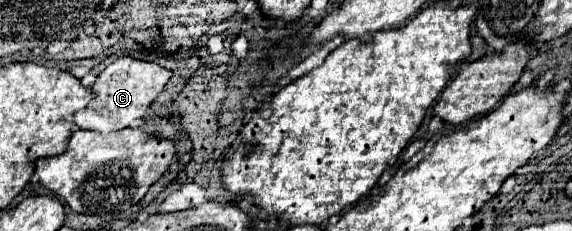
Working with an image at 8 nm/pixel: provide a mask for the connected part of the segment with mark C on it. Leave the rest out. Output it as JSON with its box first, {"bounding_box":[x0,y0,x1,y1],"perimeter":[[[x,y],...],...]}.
{"bounding_box":[73,56,171,132],"perimeter":[[[133,56],[117,58],[99,74],[99,80],[93,86],[93,92],[97,96],[91,100],[91,104],[87,104],[85,110],[75,112],[75,116],[73,116],[75,126],[95,130],[95,132],[115,132],[115,130],[123,130],[123,128],[143,126],[143,116],[145,116],[147,108],[163,92],[169,78],[171,78],[171,72],[161,68],[155,62],[135,60]]]}

